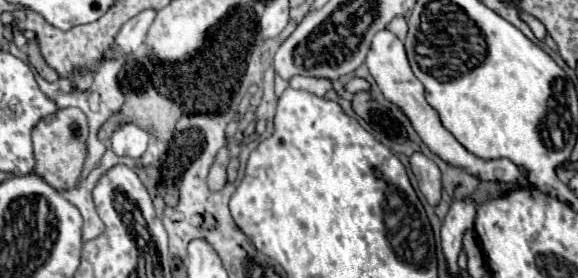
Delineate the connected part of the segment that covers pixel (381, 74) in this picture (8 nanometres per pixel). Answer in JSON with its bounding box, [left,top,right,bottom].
[366,30,520,184]

